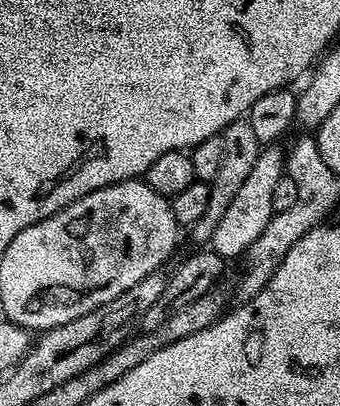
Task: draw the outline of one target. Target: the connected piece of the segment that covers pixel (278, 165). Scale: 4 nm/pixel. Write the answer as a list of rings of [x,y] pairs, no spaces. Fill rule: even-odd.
[[[278,147],[263,148],[262,153],[252,163],[252,172],[248,179],[244,179],[240,191],[236,191],[236,196],[232,199],[232,204],[228,206],[228,211],[224,211],[224,216],[220,218],[220,223],[216,223],[216,231],[212,231],[212,239],[209,248],[221,255],[223,259],[230,257],[241,258],[256,239],[264,232],[264,227],[274,218],[275,212],[272,207],[272,194],[276,183],[284,176],[284,153]]]

